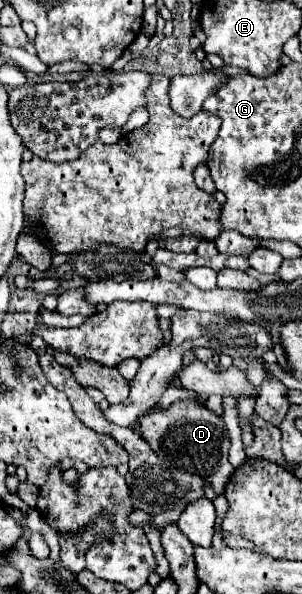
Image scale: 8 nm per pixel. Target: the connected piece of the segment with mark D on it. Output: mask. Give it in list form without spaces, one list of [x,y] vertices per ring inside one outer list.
[[[178,400],[170,408],[152,410],[150,414],[138,418],[138,426],[144,442],[148,442],[158,456],[168,458],[168,466],[172,466],[172,470],[198,474],[202,478],[202,486],[209,482],[218,496],[224,494],[228,478],[234,472],[234,466],[228,462],[228,430],[224,420],[210,412],[200,400]]]

